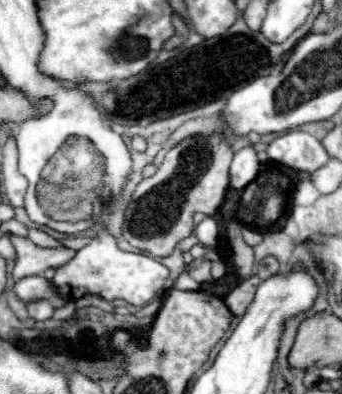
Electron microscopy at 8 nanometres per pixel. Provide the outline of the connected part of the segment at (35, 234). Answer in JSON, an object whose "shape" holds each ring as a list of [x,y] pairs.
{"shape":[[[29,228],[27,238],[29,238],[31,242],[35,242],[37,246],[43,246],[43,248],[57,248],[57,246],[61,246],[59,242],[55,242],[55,238],[51,238],[49,234],[45,234],[45,232],[39,230],[39,228]]]}

